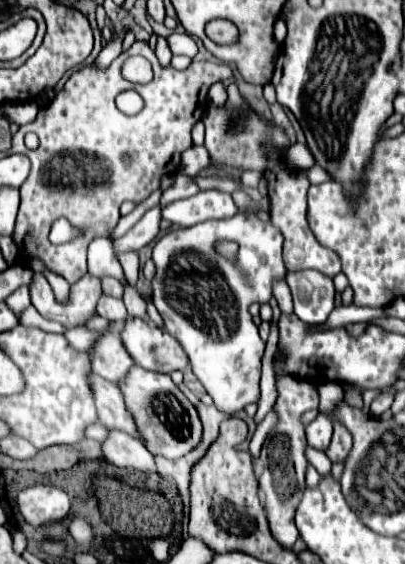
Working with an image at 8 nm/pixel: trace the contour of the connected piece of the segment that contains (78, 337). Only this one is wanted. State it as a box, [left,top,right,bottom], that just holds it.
[64,327,100,351]

